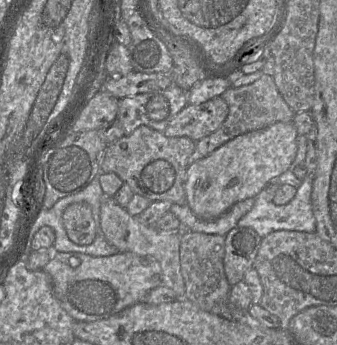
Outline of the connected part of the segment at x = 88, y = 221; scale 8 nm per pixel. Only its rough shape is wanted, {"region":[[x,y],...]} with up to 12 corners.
{"region":[[69,205],[62,214],[68,238],[90,245],[97,237],[91,207]]}

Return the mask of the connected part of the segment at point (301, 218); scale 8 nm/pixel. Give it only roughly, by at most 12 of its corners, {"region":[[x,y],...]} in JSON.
{"region":[[288,169],[270,182],[297,188],[276,205],[263,189],[236,227],[261,238],[278,231],[316,232],[314,174],[299,182]]}

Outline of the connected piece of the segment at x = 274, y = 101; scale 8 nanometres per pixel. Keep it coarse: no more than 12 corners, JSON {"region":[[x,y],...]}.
{"region":[[273,76],[228,88],[228,115],[188,166],[238,135],[296,114]]}

